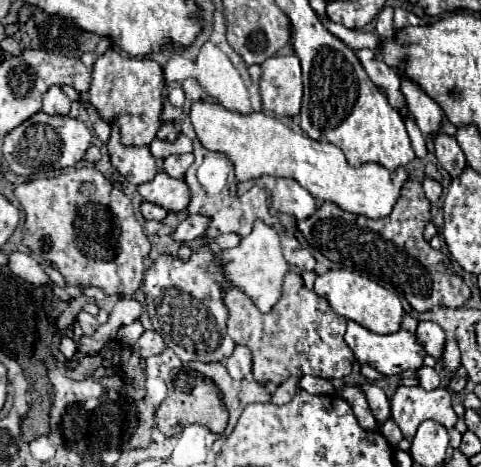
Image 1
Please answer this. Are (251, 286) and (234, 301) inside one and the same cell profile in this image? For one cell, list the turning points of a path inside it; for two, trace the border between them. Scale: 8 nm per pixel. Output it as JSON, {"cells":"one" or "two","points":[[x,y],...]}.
{"cells":"two","points":[[227,287],[240,289],[240,292],[243,292],[244,296],[247,296],[248,300],[251,300],[252,304],[263,313]]}

